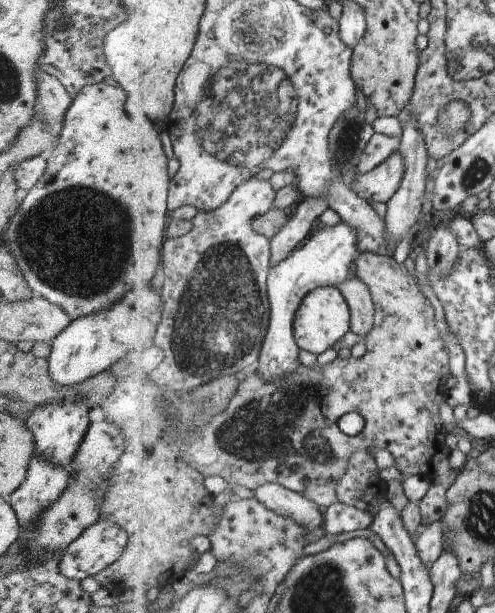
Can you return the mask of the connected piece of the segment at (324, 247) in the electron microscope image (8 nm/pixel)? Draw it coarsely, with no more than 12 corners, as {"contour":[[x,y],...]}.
{"contour":[[343,221],[307,242],[268,278],[271,316],[258,373],[300,366],[295,316],[320,287],[350,276],[358,244]]}

